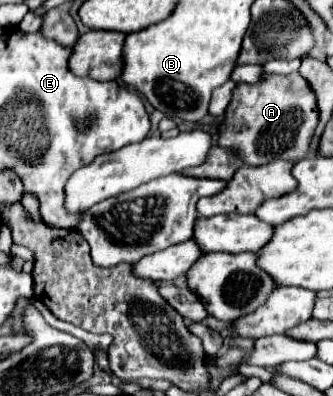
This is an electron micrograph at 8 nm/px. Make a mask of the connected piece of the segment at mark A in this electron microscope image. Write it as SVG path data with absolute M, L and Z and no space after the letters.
M300 73L262 75L256 83L238 83L234 87L224 121L218 125L218 145L238 151L246 165L266 165L276 159L296 163L306 159L316 125L314 93Z

